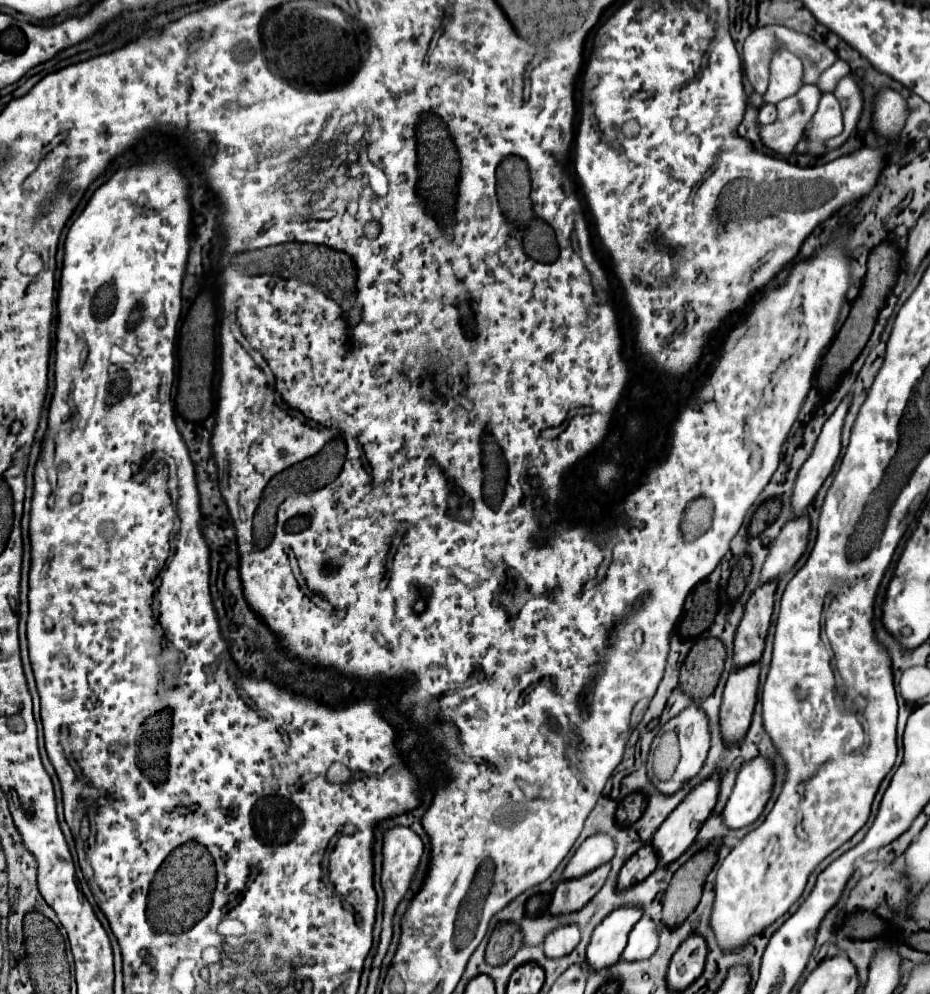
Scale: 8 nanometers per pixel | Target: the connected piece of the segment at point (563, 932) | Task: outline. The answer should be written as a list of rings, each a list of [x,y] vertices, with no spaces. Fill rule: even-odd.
[[[564,924],[554,928],[544,938],[544,952],[548,958],[562,958],[570,954],[580,942],[580,930],[576,924]]]

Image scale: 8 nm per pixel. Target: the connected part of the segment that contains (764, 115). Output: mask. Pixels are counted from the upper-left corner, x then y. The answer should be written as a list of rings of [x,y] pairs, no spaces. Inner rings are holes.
[[[764,104],[760,108],[758,120],[760,120],[760,124],[772,124],[776,120],[776,106],[774,104]]]

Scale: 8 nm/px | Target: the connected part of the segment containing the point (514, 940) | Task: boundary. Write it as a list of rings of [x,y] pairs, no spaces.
[[[500,922],[488,942],[486,948],[486,962],[492,966],[504,964],[508,958],[514,956],[522,946],[522,932],[516,924],[512,922]]]

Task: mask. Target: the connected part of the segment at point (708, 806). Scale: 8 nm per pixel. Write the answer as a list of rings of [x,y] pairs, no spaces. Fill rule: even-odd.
[[[712,774],[710,778],[706,778],[704,782],[700,782],[678,806],[676,810],[664,820],[664,824],[660,826],[660,830],[656,832],[656,836],[652,838],[652,846],[656,848],[656,854],[660,858],[660,864],[668,864],[672,860],[676,860],[678,856],[682,856],[688,846],[694,842],[696,834],[700,832],[704,820],[712,814],[716,800],[718,800],[718,792],[720,792],[720,776]]]

